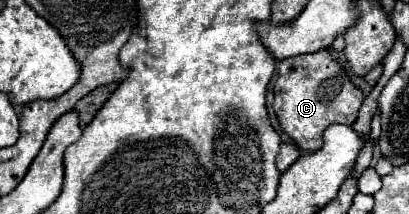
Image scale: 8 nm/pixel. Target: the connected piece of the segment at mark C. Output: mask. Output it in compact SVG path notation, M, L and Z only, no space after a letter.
M331 48L317 50L313 54L285 58L277 64L277 82L273 110L279 118L281 128L289 138L305 152L317 150L323 144L323 130L333 124L353 124L357 112L365 100L363 90L359 90L345 74L343 66L337 62L337 56Z

